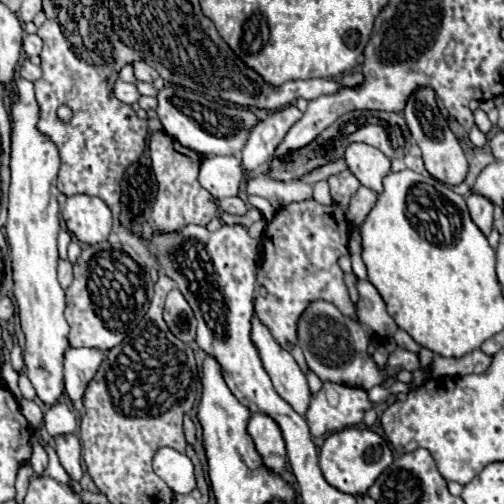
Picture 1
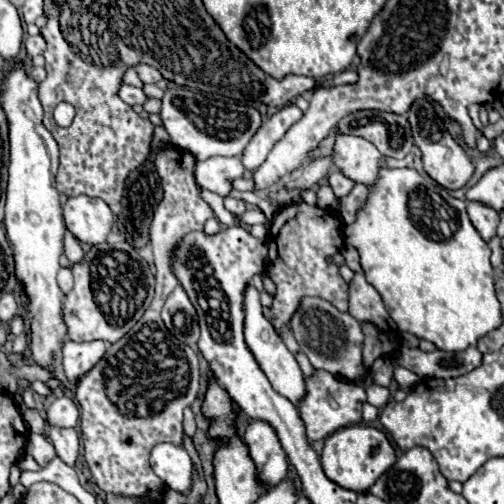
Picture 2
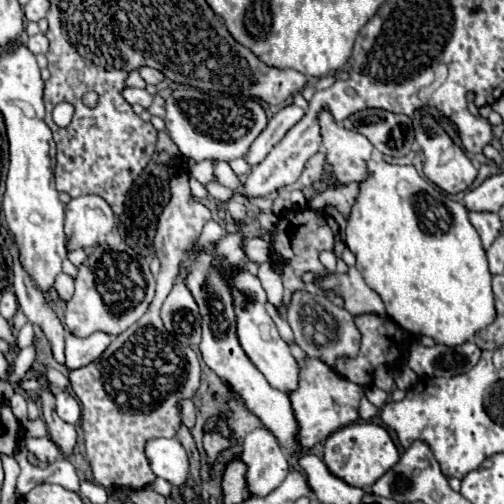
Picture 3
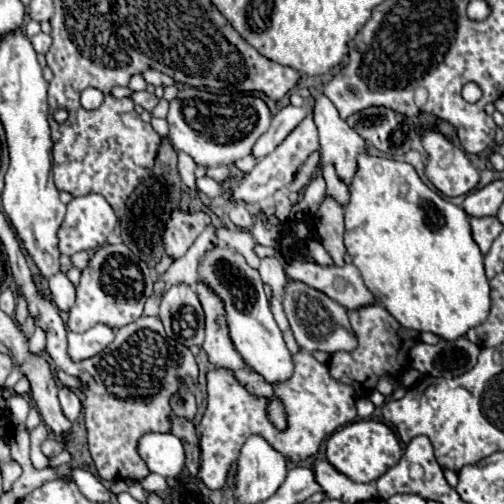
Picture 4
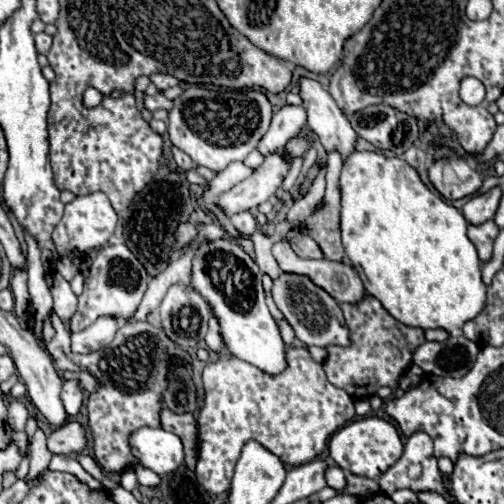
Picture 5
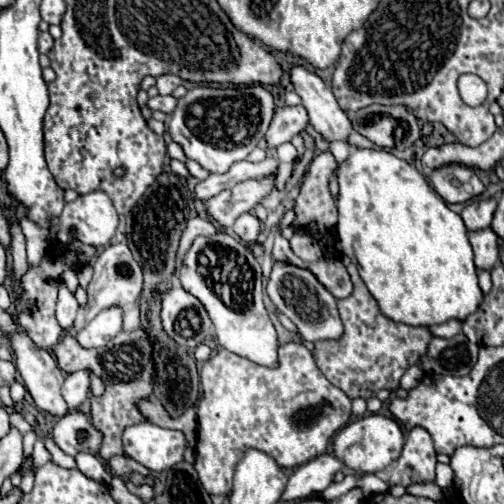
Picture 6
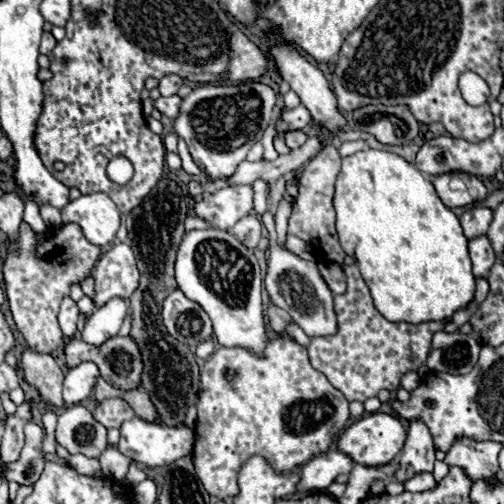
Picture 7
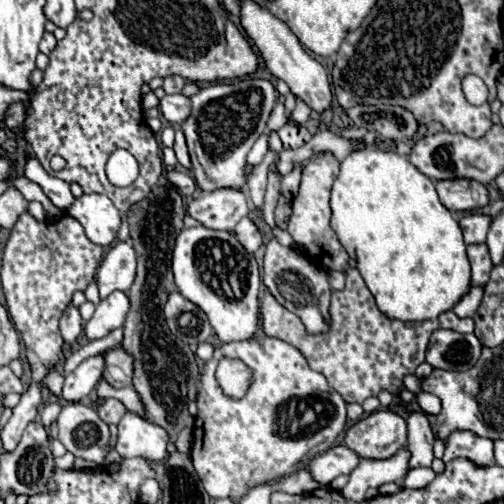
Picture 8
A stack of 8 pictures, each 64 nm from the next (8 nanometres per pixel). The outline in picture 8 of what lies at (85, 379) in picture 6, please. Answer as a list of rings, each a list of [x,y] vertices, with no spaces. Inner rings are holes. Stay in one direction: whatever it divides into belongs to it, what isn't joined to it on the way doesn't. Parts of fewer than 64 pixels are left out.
[[[100,354],[86,358],[74,372],[66,374],[62,398],[66,402],[80,402],[84,396],[88,396],[96,388],[100,380],[98,372],[102,372],[102,368],[104,368],[104,358]]]

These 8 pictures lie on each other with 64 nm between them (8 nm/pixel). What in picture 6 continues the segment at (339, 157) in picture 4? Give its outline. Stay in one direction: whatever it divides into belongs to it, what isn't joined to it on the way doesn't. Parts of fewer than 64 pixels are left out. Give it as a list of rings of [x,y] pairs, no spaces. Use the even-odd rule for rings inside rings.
[[[296,66],[292,68],[292,84],[296,94],[302,98],[302,106],[308,110],[314,130],[318,130],[326,142],[348,142],[352,124],[324,82],[306,68]]]

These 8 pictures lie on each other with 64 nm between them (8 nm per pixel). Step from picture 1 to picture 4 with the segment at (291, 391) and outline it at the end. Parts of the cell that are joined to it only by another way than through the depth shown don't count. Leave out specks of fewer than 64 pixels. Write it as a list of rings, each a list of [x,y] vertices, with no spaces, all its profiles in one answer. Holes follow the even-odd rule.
[[[216,246],[200,262],[198,274],[200,274],[200,280],[204,280],[206,284],[212,284],[212,288],[216,288],[220,296],[224,296],[232,342],[236,344],[236,350],[246,360],[246,364],[250,364],[256,372],[260,372],[270,384],[280,384],[290,380],[294,374],[294,362],[292,362],[290,350],[286,348],[282,332],[276,320],[272,318],[258,270],[250,268],[236,250],[228,246]]]

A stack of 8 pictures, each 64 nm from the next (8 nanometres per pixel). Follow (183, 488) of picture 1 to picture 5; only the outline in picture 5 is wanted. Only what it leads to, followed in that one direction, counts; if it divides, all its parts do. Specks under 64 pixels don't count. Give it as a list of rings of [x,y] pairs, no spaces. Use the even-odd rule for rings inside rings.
[[[140,428],[132,434],[132,454],[142,466],[156,474],[170,474],[184,462],[182,442],[176,434],[162,428]]]

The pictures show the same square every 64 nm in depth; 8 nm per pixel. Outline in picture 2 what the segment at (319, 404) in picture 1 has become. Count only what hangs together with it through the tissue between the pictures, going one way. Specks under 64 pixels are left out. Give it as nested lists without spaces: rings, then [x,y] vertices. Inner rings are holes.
[[[316,370],[314,378],[306,380],[306,396],[300,402],[300,416],[306,424],[308,440],[322,440],[336,432],[338,428],[360,424],[362,422],[362,406],[366,402],[366,392],[360,384],[342,382],[324,370]]]

